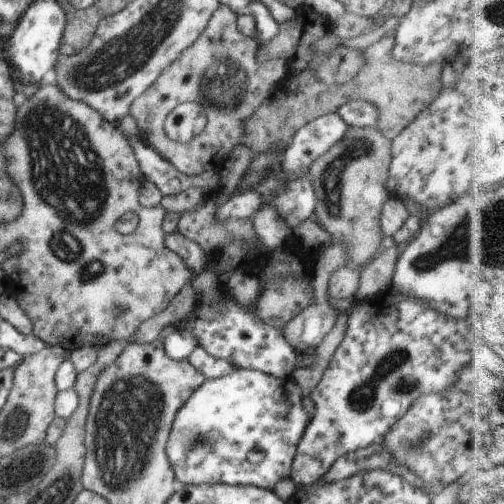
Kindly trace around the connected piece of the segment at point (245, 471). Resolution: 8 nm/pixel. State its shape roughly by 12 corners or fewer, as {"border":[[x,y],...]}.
{"border":[[234,369],[175,414],[179,485],[274,490],[308,424],[291,378]]}

